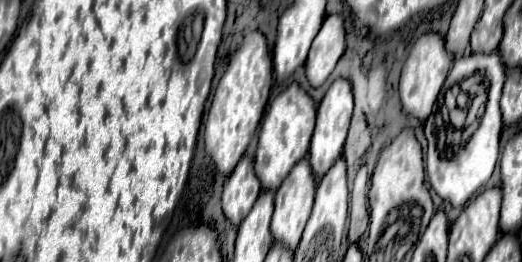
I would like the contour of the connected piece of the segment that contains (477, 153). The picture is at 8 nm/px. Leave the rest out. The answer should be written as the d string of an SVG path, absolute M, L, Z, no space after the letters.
M471 53L470 57L476 61L476 69L484 71L490 88L488 89L488 101L481 123L474 135L466 141L466 145L462 149L458 149L458 153L452 155L452 159L440 159L440 153L436 147L437 130L435 128L435 112L431 113L424 123L424 134L428 142L428 149L425 154L425 170L430 181L430 187L446 201L452 203L452 207L464 207L478 191L480 187L484 187L484 183L490 179L498 155L500 155L500 131L502 131L502 115L500 115L500 91L502 91L502 83L504 83L504 63L500 59L499 53L476 54Z

